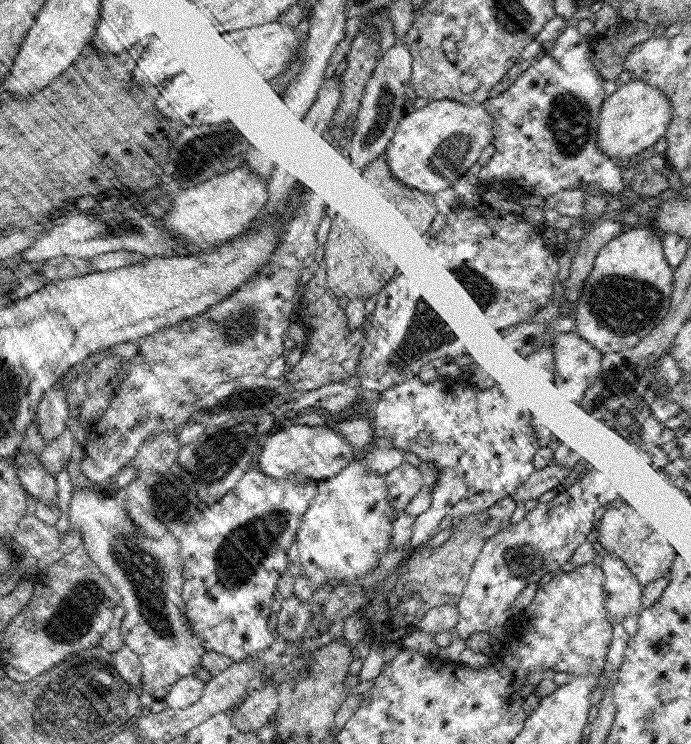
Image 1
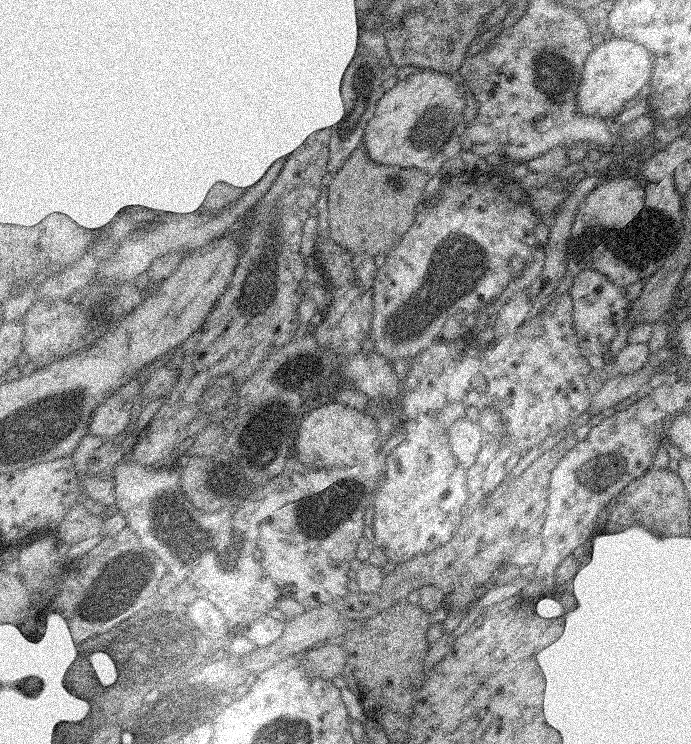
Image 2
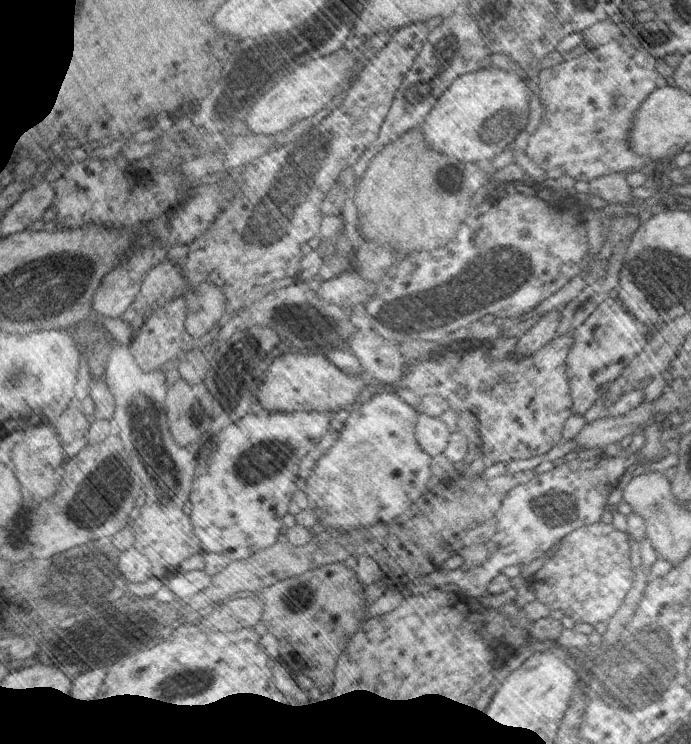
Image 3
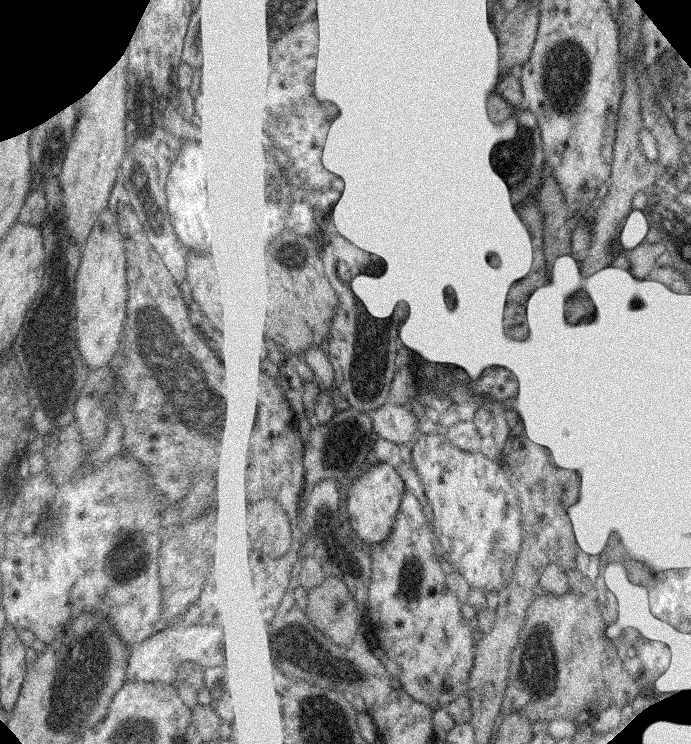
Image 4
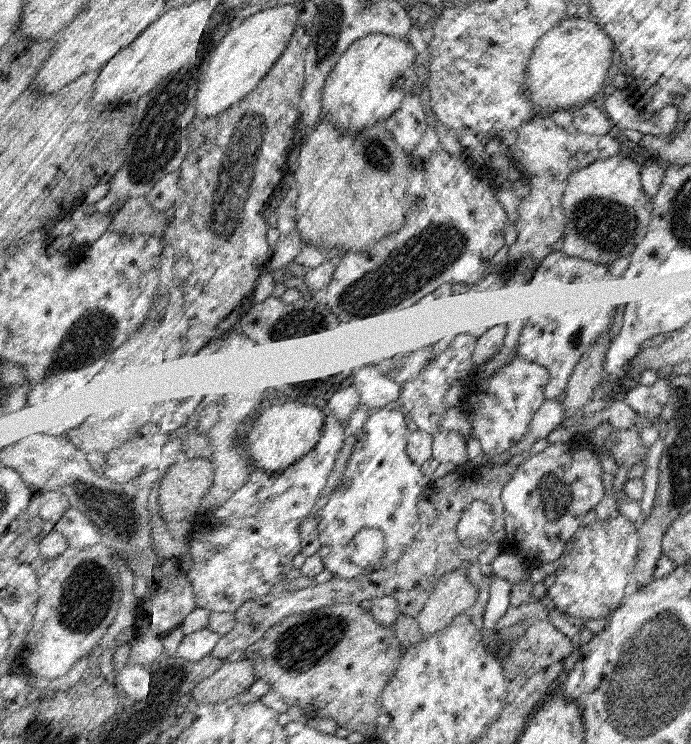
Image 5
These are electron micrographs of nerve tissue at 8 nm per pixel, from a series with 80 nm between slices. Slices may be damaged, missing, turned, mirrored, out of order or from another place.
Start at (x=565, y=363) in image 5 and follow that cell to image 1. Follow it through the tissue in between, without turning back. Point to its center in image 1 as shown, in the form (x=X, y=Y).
(x=579, y=365)

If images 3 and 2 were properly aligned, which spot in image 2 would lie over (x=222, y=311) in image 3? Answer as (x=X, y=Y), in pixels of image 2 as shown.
(x=238, y=386)

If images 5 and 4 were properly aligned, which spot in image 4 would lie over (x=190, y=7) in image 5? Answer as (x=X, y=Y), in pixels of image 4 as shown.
(x=6, y=245)

